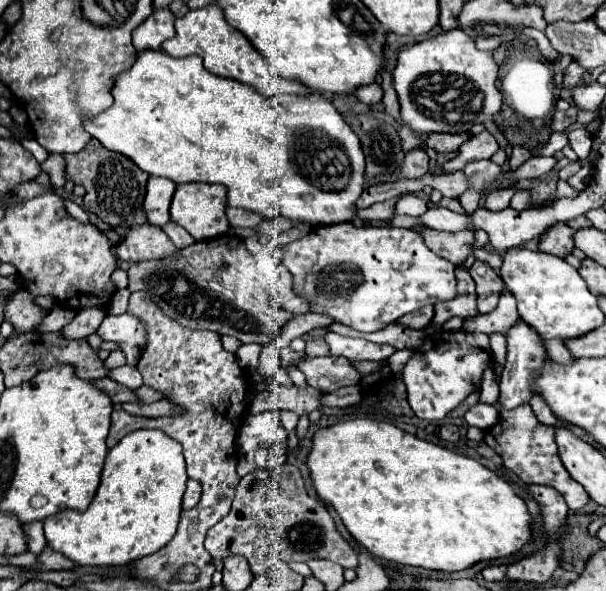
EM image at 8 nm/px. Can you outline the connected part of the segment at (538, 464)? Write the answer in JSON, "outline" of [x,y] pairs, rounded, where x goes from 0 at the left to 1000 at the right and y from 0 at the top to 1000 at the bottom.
{"outline":[[[820,679],[817,689],[823,692],[823,712],[800,729],[797,746],[830,773],[830,787],[847,800],[853,800],[863,817],[889,817],[916,824],[936,848],[939,861],[946,865],[962,861],[972,851],[972,838],[949,810],[942,810],[942,804],[929,790],[919,770],[919,753],[913,750],[913,726],[886,712],[873,682],[863,682],[850,692],[833,692]]]}

